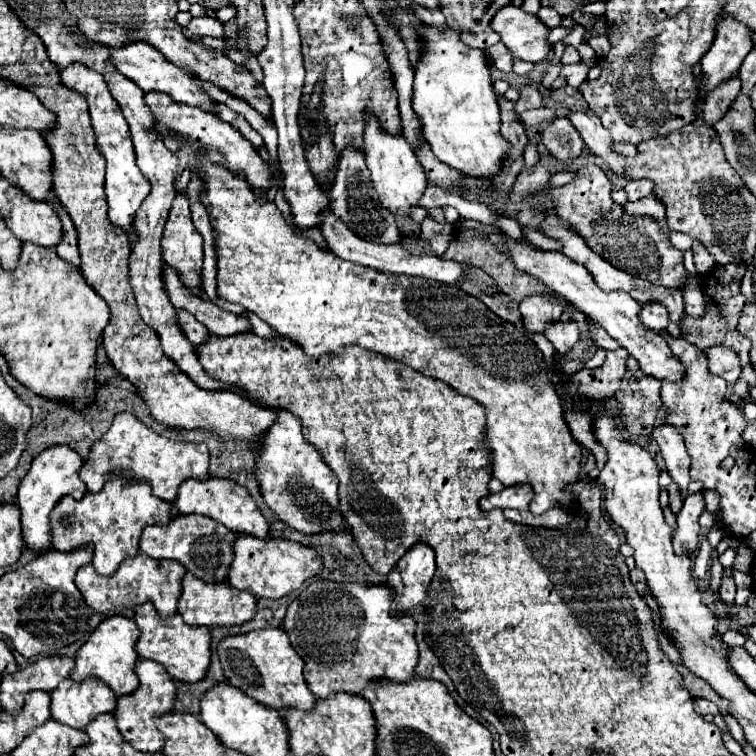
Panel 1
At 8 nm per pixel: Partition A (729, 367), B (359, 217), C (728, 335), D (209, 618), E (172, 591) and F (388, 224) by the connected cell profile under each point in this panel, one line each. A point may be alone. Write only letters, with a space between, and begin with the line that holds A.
A
B F
C
D
E

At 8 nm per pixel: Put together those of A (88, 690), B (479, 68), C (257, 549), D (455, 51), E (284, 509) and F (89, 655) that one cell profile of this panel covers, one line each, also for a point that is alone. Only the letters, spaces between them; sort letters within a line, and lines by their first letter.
A
B D
C
E
F

